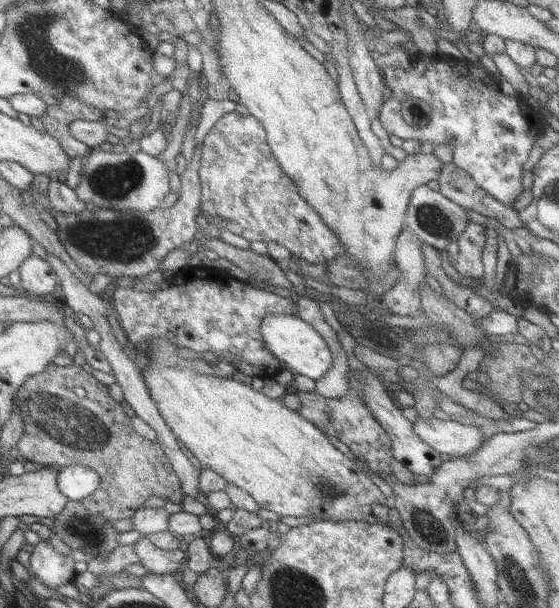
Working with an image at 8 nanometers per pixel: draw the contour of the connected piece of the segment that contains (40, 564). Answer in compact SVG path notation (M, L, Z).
M33 540L27 571L31 573L31 577L35 575L37 581L44 586L54 589L73 581L76 574L73 563L70 556L55 552L48 541Z

